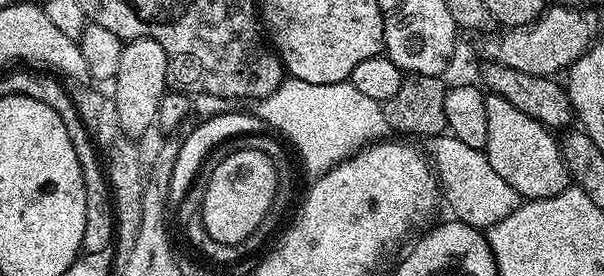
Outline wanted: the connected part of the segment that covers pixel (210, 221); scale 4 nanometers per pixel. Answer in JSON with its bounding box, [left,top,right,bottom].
[201,149,278,245]

